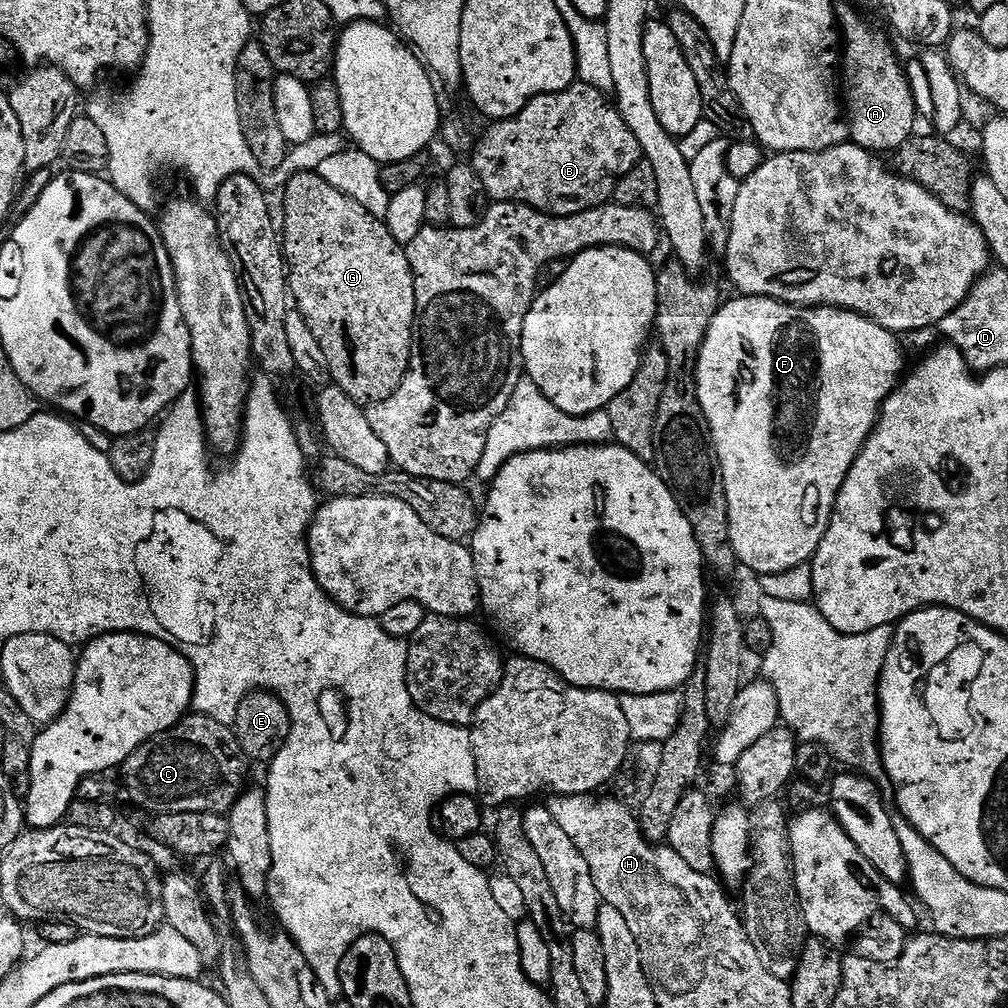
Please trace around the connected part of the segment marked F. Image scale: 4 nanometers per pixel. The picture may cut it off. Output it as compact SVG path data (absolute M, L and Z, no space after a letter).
M737 295L735 299L725 299L714 314L714 322L710 322L710 330L707 331L699 362L696 364L696 393L712 435L712 443L716 446L722 482L726 486L730 542L734 546L734 554L743 567L745 564L750 571L756 572L757 577L761 577L794 570L794 566L807 564L816 555L828 529L842 482L846 482L850 466L854 466L858 454L868 440L868 435L875 428L876 421L880 418L880 408L905 375L906 364L904 368L901 337L856 312L847 312L845 308L800 308L797 304L784 304L780 300L765 296Z

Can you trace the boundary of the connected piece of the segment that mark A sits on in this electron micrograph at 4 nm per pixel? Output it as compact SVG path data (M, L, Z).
M848 4L836 7L837 25L841 31L842 104L848 121L849 139L869 152L895 152L915 133L916 102L910 82L884 35L880 34L861 14Z

